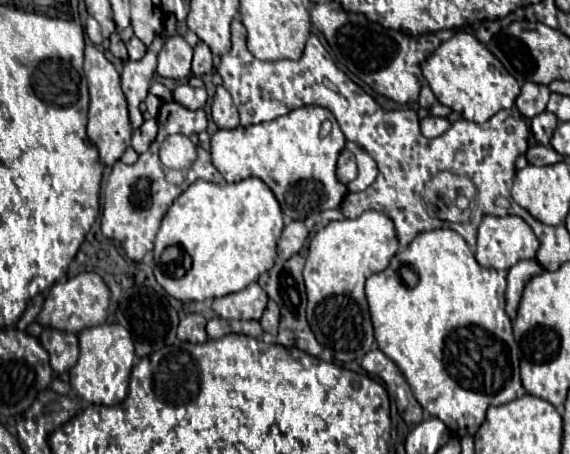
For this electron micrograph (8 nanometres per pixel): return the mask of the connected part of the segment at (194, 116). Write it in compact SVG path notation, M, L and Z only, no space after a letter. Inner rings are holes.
M166 101L160 107L158 125L160 125L160 131L158 131L156 143L150 147L156 153L158 153L158 147L162 145L162 141L166 139L166 135L170 135L170 133L186 133L198 145L198 133L206 129L208 119L206 119L204 109L190 111L188 107L176 103L176 101Z

